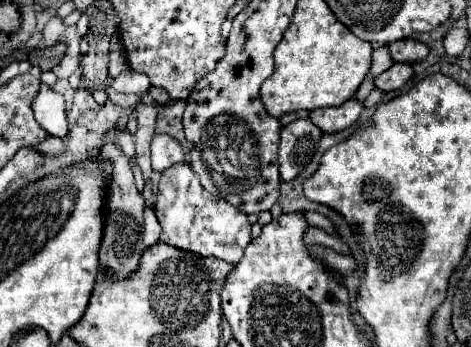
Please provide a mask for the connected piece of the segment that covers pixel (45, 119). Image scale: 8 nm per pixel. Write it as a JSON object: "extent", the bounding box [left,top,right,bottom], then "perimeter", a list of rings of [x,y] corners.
{"extent":[34,85,68,137],"perimeter":[[[40,85],[40,91],[34,99],[34,117],[38,125],[48,131],[50,135],[64,137],[68,133],[66,123],[66,109],[64,109],[64,97],[56,91],[52,91],[48,85]]]}

